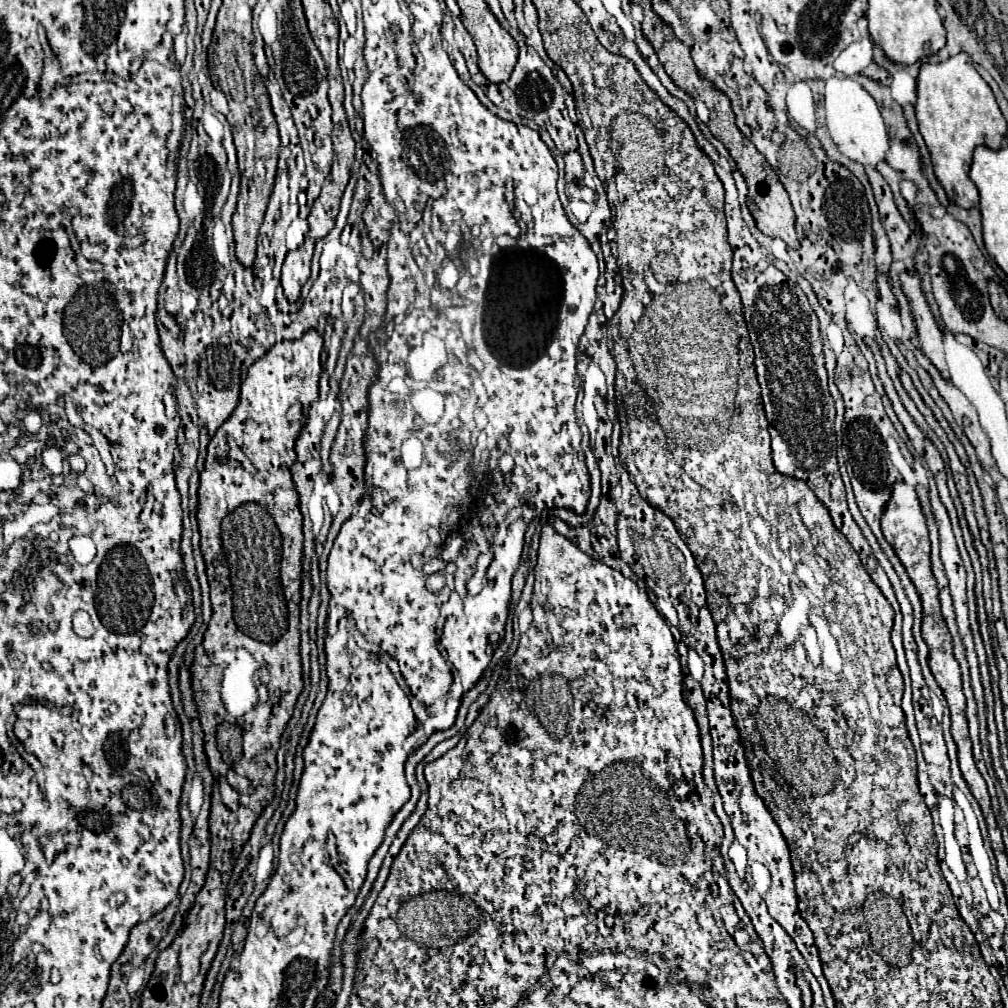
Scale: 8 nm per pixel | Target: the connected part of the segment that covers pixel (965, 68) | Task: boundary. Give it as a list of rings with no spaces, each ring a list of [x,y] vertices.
[[[961,52],[945,62],[921,66],[917,76],[915,112],[917,112],[919,132],[931,154],[935,176],[943,186],[947,198],[967,210],[977,206],[979,192],[975,184],[969,180],[973,150],[977,144],[985,144],[993,150],[999,150],[1001,140],[1007,134],[1007,128],[991,88],[977,74],[967,54]]]

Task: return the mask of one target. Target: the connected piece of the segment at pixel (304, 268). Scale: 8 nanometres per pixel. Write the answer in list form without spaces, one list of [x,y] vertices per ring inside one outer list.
[[[297,248],[287,254],[283,262],[283,272],[281,272],[281,286],[289,302],[295,302],[299,298],[299,290],[311,272],[309,262],[311,262],[311,254],[307,250]]]

